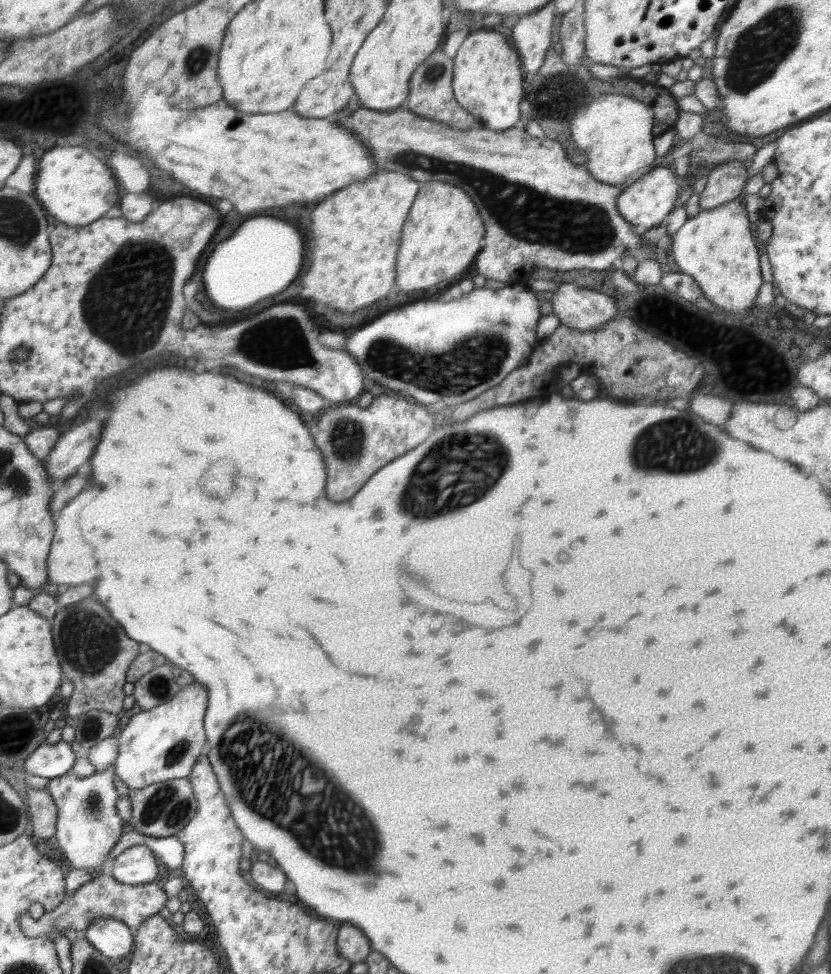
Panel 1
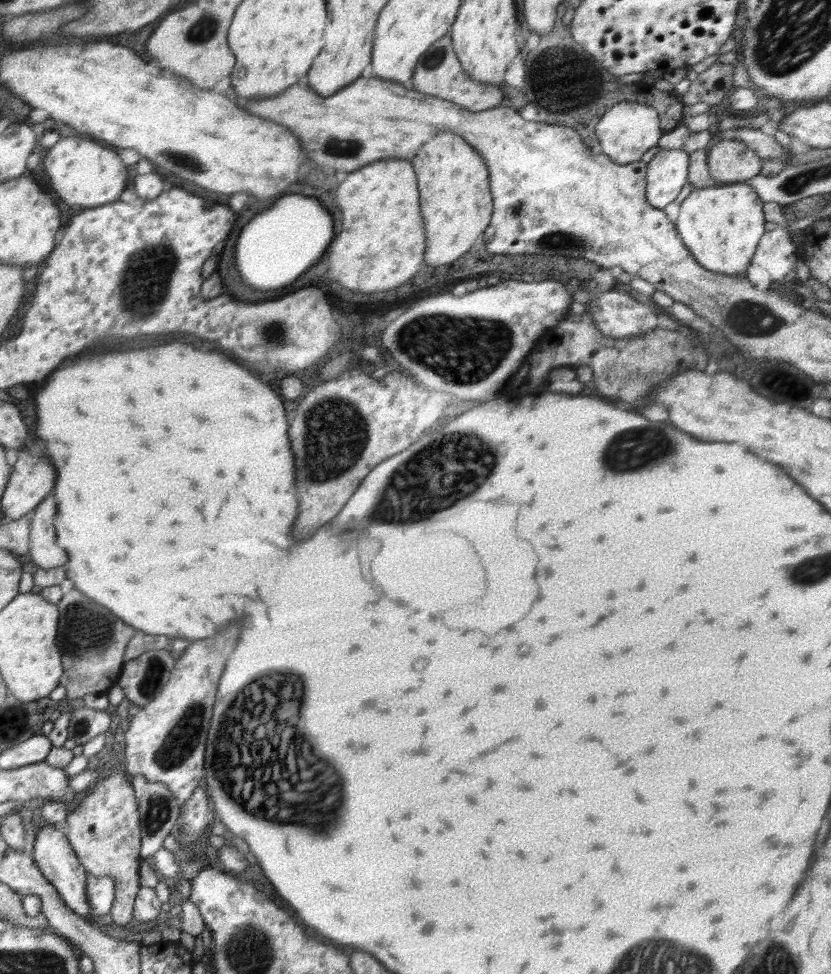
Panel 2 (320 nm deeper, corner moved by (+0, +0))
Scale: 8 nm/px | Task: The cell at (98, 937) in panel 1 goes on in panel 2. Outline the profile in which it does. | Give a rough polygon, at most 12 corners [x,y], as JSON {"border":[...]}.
{"border":[[46,822],[33,860],[62,900],[90,924],[85,871],[68,836]]}

